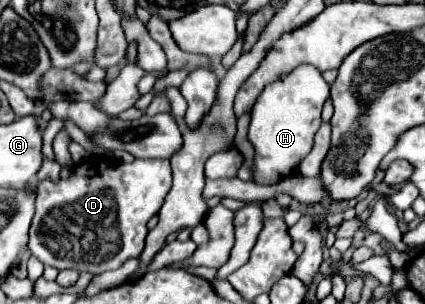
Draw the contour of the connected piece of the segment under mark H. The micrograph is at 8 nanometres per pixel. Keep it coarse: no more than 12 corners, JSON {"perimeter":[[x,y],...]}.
{"perimeter":[[303,64],[263,90],[249,140],[257,184],[297,170],[329,88]]}

